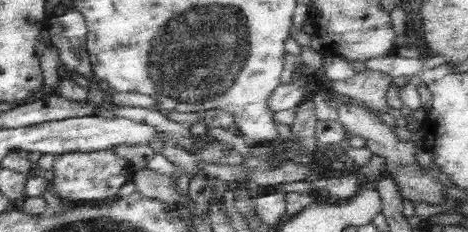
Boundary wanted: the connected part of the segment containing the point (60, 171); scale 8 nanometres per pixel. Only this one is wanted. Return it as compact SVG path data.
M109 151L54 155L52 171L54 179L50 183L50 189L58 197L84 204L107 204L115 200L121 186L133 175L127 161L111 155Z

